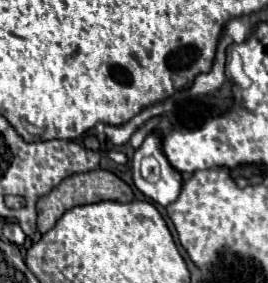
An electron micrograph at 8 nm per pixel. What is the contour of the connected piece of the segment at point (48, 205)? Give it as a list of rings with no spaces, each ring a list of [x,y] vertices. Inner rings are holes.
[[[95,169],[87,173],[75,173],[67,179],[63,179],[49,195],[41,197],[37,201],[37,227],[41,233],[47,233],[57,219],[71,207],[75,205],[87,205],[87,203],[97,203],[97,201],[119,201],[119,203],[129,203],[133,201],[133,189],[119,179],[115,173],[105,171],[105,169]]]

